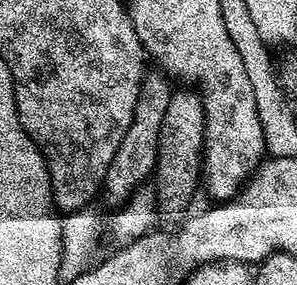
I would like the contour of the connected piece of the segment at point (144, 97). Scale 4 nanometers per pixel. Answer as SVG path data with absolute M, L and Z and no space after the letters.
M158 70L147 71L142 79L140 97L137 98L136 110L133 112L132 125L124 134L124 139L117 147L116 154L105 172L103 180L102 196L115 206L125 203L137 188L139 182L148 179L156 169L157 146L159 144L160 127L168 108L172 86L169 79Z

